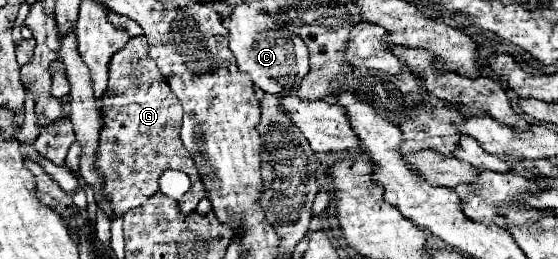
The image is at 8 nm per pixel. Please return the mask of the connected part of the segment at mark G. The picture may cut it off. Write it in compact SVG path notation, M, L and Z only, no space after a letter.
M145 35L131 37L127 47L113 55L109 65L109 91L103 95L103 103L105 125L101 129L95 163L105 177L105 193L111 197L115 213L123 215L155 195L159 191L159 177L167 169L177 169L191 177L189 195L179 201L179 211L185 215L193 213L205 197L205 187L179 139L183 107L155 63L147 59Z

